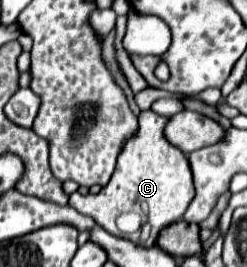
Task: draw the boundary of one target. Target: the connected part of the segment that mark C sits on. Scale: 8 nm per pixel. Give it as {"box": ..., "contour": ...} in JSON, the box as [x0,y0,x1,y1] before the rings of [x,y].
{"box":[68,110,196,248],"contour":[[[152,110],[140,112],[138,130],[124,142],[110,184],[98,194],[82,196],[80,192],[74,192],[70,194],[68,204],[80,214],[94,218],[94,222],[112,236],[132,240],[134,244],[146,248],[156,246],[160,232],[182,220],[196,194],[192,184],[192,168],[186,154],[172,146],[164,136],[168,120],[168,116],[158,116]]]}

